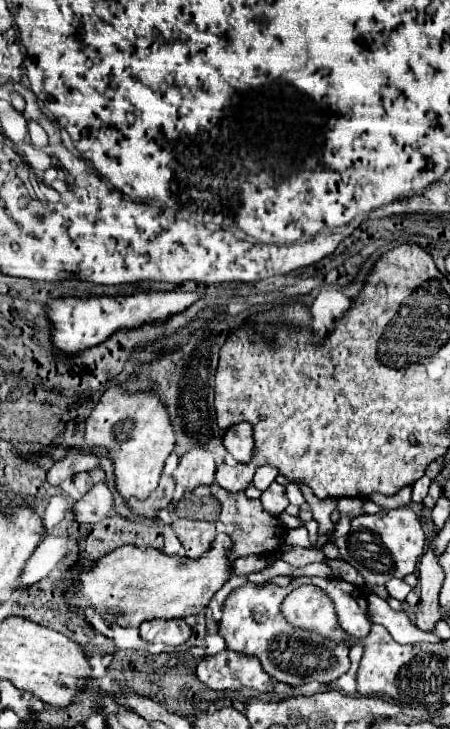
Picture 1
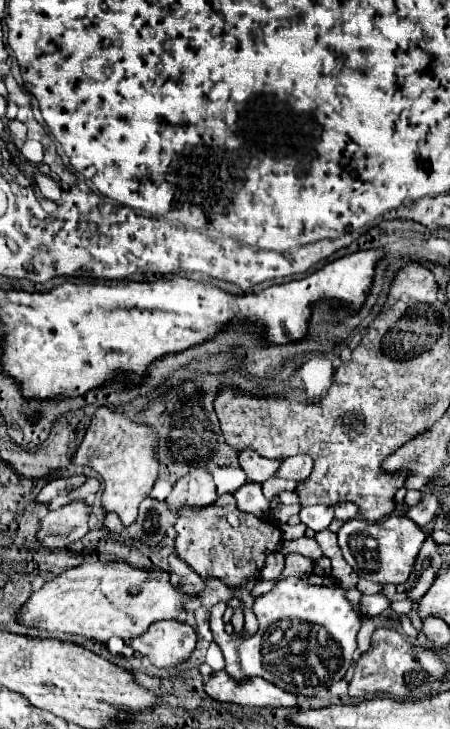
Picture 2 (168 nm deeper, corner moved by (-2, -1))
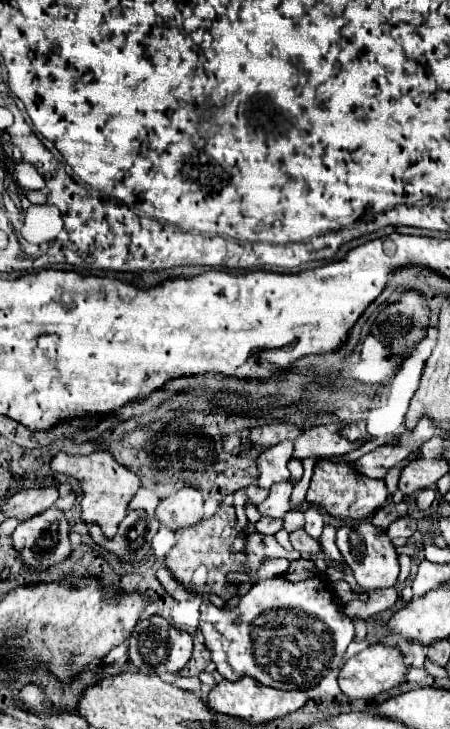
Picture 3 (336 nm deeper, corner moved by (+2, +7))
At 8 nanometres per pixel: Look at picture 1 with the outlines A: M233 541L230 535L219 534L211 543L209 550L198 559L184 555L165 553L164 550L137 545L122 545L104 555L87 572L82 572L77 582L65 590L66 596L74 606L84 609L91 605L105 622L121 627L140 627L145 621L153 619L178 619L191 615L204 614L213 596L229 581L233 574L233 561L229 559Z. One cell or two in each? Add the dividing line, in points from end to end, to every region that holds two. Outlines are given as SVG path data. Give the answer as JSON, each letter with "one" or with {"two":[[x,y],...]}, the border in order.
{"A":"one"}

